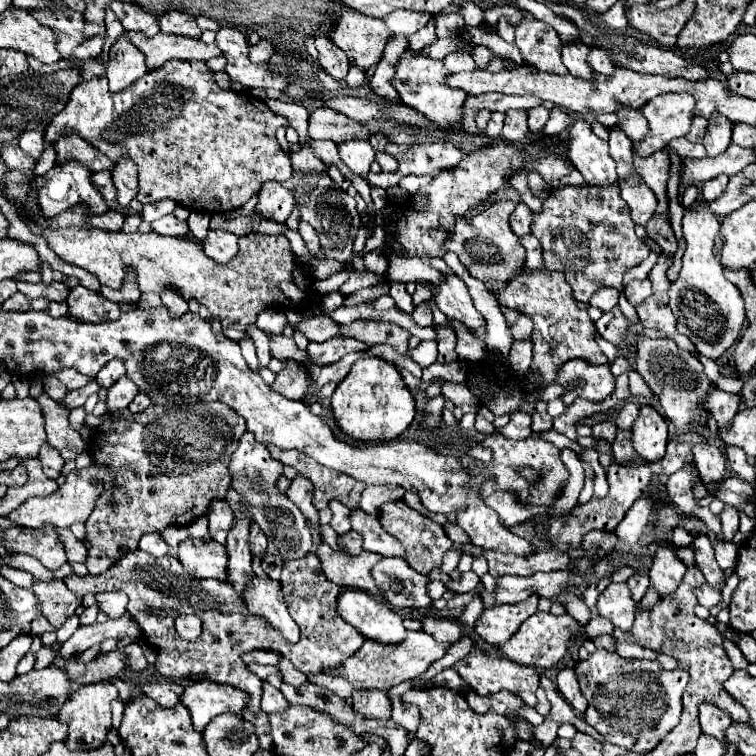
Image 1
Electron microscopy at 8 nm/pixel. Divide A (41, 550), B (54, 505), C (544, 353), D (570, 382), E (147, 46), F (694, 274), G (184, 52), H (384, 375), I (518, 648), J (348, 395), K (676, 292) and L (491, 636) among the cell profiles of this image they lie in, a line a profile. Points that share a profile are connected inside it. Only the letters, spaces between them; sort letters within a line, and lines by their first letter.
A
B
C
D
E G
F K
H J
I
L

